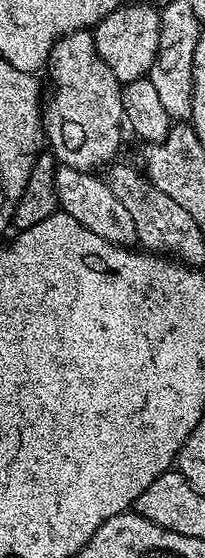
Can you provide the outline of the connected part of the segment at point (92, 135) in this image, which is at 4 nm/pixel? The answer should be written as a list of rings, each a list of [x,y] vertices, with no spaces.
[[[75,31],[63,35],[52,47],[46,64],[46,75],[52,78],[52,83],[56,86],[52,100],[49,103],[47,100],[42,111],[44,134],[47,146],[52,146],[51,154],[63,166],[79,171],[95,172],[100,169],[96,167],[107,168],[119,156],[116,154],[120,151],[120,126],[123,128],[126,123],[122,105],[122,85],[114,77],[114,73],[110,73],[110,65],[106,65],[102,57],[98,57],[92,31]]]

